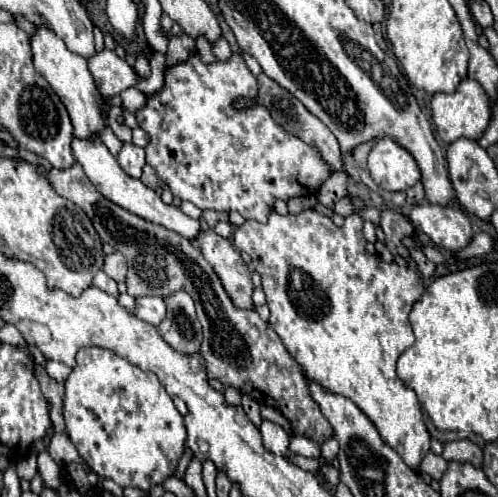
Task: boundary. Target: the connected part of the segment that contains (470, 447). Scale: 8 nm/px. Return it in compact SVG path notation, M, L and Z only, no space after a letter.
M462 439L462 441L448 441L444 443L444 453L442 457L446 461L460 461L460 463L472 463L476 467L482 465L482 449L468 441L468 439Z

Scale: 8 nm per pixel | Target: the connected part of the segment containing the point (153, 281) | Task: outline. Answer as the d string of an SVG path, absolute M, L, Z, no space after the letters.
M78 163L68 169L52 169L50 173L40 169L40 173L48 177L52 187L62 197L76 203L92 219L92 225L102 241L110 243L128 259L126 287L132 297L166 297L178 289L190 293L196 303L198 319L204 327L200 355L206 359L206 371L210 379L218 379L224 387L236 387L260 405L272 405L290 421L298 435L312 437L318 443L324 443L332 435L328 419L308 395L308 381L300 365L290 357L272 325L262 321L254 309L238 309L232 303L216 271L192 241L108 201L102 193L98 193L90 179L86 179L86 173L82 167L78 167Z

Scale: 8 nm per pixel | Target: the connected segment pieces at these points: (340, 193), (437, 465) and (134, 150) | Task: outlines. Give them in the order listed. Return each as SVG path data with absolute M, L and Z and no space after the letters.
M334 171L330 175L330 179L320 187L320 191L318 191L316 197L318 197L318 201L322 205L326 205L328 209L332 209L336 201L340 201L342 197L348 195L346 185L348 185L348 175L344 171Z
M430 451L430 453L422 459L422 463L420 463L418 471L420 471L420 473L430 475L432 479L440 479L440 477L442 477L442 473L446 471L446 461L444 461L440 455L436 455L436 453L432 453L432 451Z
M124 143L124 147L120 149L118 153L118 165L134 179L138 179L142 175L142 169L146 165L144 161L144 149L142 147L136 147L132 143Z

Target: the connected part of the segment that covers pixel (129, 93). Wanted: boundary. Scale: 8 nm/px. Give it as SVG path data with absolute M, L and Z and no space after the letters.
M126 89L120 93L120 99L122 99L122 105L128 109L128 111L136 111L144 105L146 97L144 93L140 93L138 89Z

